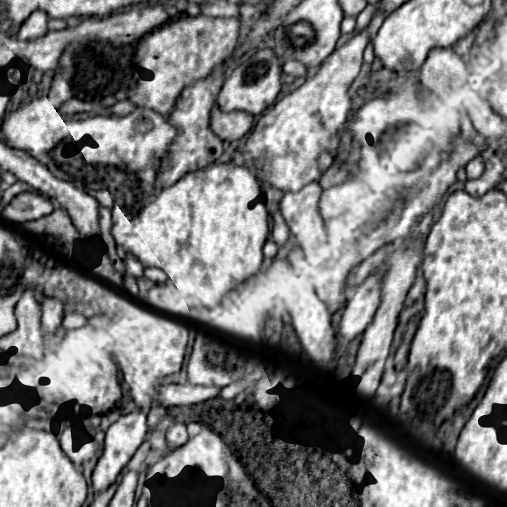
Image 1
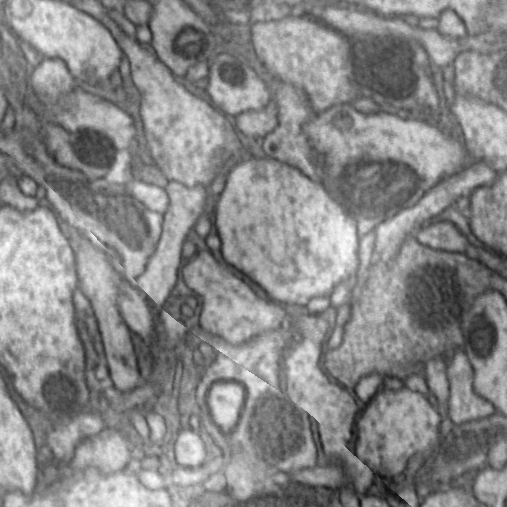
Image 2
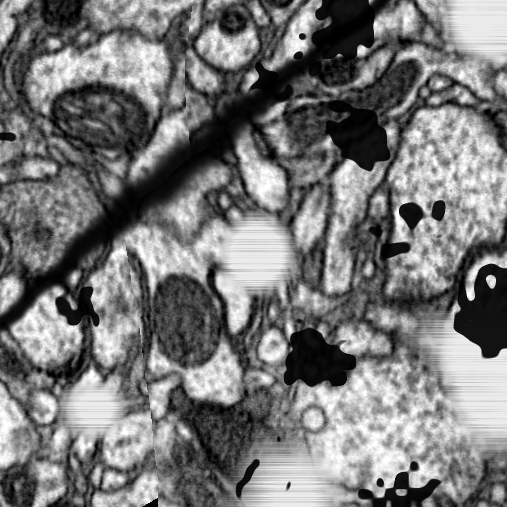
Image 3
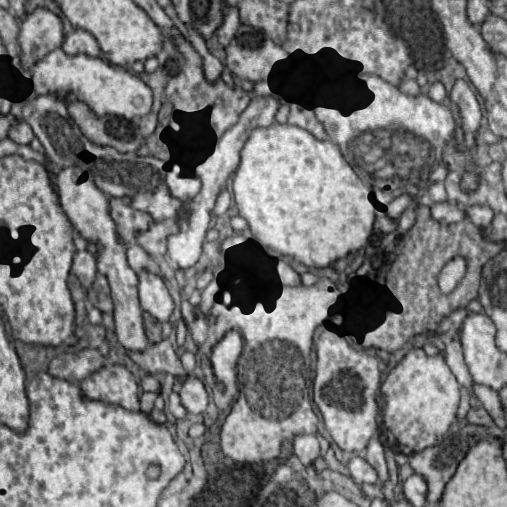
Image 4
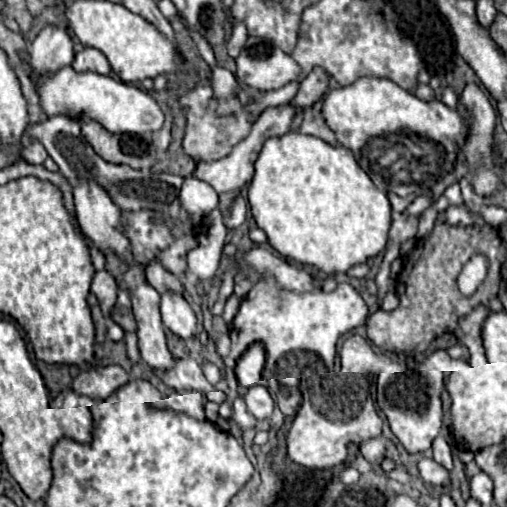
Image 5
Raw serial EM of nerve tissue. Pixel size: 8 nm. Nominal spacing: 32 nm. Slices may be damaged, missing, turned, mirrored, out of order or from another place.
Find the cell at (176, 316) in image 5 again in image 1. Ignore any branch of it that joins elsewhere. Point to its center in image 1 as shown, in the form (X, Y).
(360, 310)

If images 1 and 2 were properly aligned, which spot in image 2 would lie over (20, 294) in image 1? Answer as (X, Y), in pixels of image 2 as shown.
(468, 356)

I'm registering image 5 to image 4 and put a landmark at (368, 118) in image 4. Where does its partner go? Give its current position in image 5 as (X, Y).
(381, 124)

